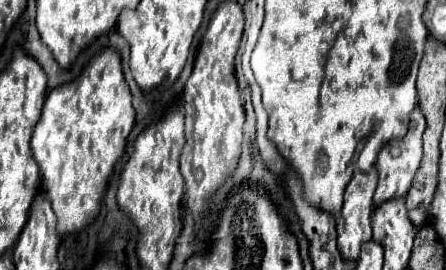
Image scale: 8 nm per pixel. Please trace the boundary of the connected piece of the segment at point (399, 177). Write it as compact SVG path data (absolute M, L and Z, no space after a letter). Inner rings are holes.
M416 107L410 115L410 127L402 143L392 143L376 161L378 167L378 189L374 195L374 205L388 201L392 197L404 197L410 189L410 181L422 159L422 133L426 121L422 111Z

